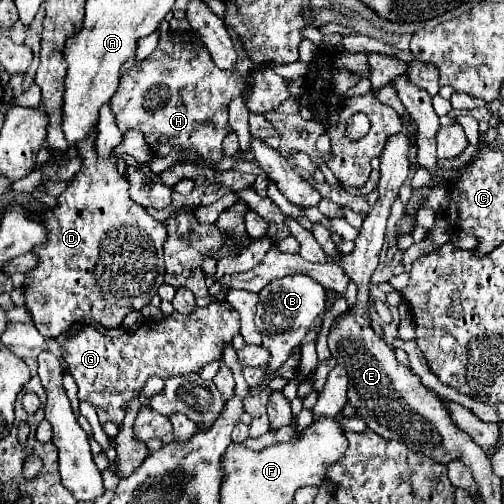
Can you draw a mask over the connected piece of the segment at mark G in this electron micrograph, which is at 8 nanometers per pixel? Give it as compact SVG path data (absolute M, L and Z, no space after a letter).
M211 303L207 307L197 307L195 313L189 315L173 311L163 321L143 321L135 333L123 333L113 339L93 325L85 325L79 335L67 339L63 359L79 387L77 397L95 407L101 423L111 421L121 425L131 399L139 395L149 377L157 375L169 379L197 373L213 359L219 359L221 349L231 343L237 333L239 313Z

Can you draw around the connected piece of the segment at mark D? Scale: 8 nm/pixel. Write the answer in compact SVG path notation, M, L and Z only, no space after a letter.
M95 135L89 137L87 141L81 141L79 143L79 155L83 157L83 165L81 165L81 171L75 175L75 179L69 183L67 191L63 191L59 195L59 205L53 209L53 211L45 211L45 225L47 225L47 243L41 245L39 249L35 249L35 253L39 255L39 265L31 271L27 271L27 283L25 283L25 307L31 311L31 317L33 317L33 323L35 327L39 329L41 335L45 337L57 337L61 333L65 333L69 329L71 323L79 321L79 319L91 319L107 329L111 327L119 327L121 321L125 319L127 313L131 311L139 311L143 305L147 305L151 301L153 295L157 295L157 289L159 285L163 283L163 273L165 273L165 265L163 265L163 243L167 241L167 227L153 219L141 205L137 205L131 195L129 195L129 183L119 175L117 171L117 161L115 157L111 155L109 159L99 159L95 155Z

